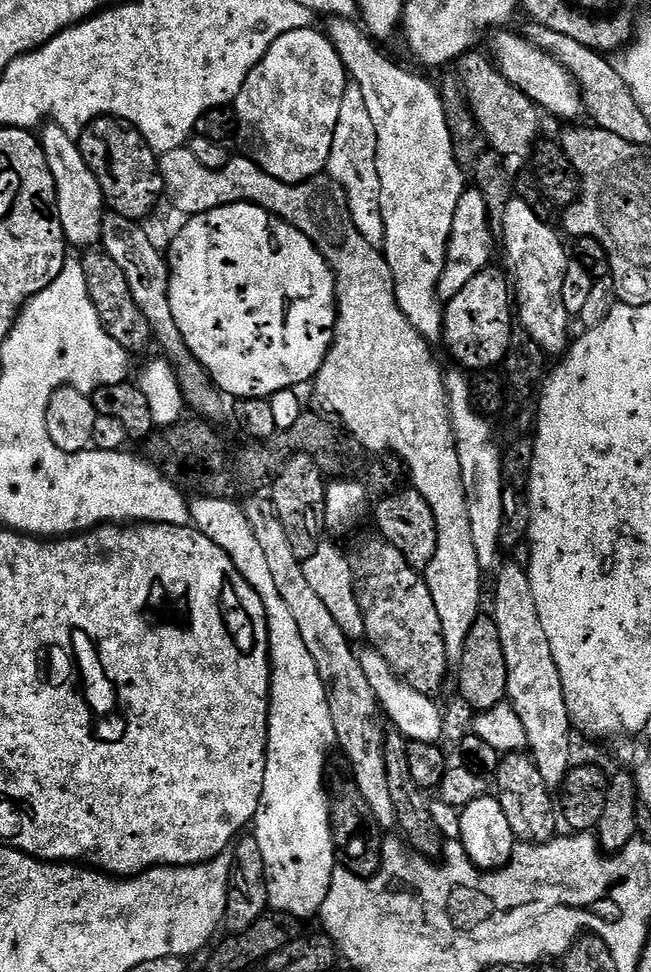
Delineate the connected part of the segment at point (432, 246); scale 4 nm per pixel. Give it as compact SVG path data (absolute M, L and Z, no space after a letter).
M332 18L327 21L326 35L328 40L338 50L338 58L342 58L344 68L348 71L351 83L360 91L359 103L362 105L366 114L370 114L370 119L374 122L374 134L376 135L376 165L378 166L378 182L380 183L380 209L382 210L382 222L384 223L384 243L382 251L385 260L388 261L392 277L394 278L394 290L396 291L396 301L406 314L406 318L416 329L424 335L425 340L429 342L439 341L442 336L442 304L436 294L436 286L440 281L440 275L448 261L448 239L450 230L454 226L454 210L458 210L458 198L466 190L466 181L464 171L458 166L454 158L454 146L450 138L450 126L446 122L446 110L442 106L442 98L435 83L431 84L428 80L423 80L420 76L415 76L412 72L407 72L404 68L399 68L390 57L384 52L379 52L377 41L369 36L367 31L355 19L352 18Z

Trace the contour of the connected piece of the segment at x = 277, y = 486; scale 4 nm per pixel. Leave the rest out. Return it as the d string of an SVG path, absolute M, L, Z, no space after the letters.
M293 454L291 458L282 466L282 470L276 473L274 479L271 481L270 499L274 510L278 514L278 518L282 522L282 526L286 530L286 539L290 541L290 547L294 550L294 558L300 561L310 558L310 554L314 554L314 550L318 550L318 546L322 543L322 537L325 535L324 530L324 503L326 502L326 494L324 489L326 487L326 477L321 472L320 467L317 466L309 456L301 456Z

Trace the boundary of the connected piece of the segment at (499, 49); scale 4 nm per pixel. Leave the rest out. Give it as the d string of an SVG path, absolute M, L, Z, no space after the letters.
M500 30L491 37L492 48L496 51L494 63L500 73L511 82L515 88L522 90L536 103L537 108L545 113L553 112L556 116L572 122L576 115L582 112L582 97L572 75L560 65L550 54L546 54L538 46L534 46L523 35L515 36L512 32Z

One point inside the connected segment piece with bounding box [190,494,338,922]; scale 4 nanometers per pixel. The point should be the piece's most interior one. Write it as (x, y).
(292, 822)

